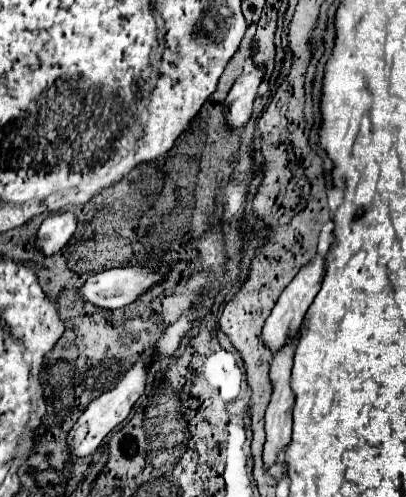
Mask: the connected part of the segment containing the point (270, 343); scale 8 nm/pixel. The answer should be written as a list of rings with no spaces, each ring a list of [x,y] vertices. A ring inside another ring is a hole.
[[[315,256],[313,262],[309,262],[305,268],[301,268],[299,274],[293,278],[293,282],[283,290],[283,294],[279,296],[273,312],[265,320],[265,326],[261,330],[261,340],[263,340],[263,346],[271,354],[277,354],[283,346],[287,346],[291,342],[291,338],[295,338],[295,334],[297,334],[297,330],[299,330],[299,326],[303,322],[303,316],[305,316],[307,308],[311,306],[315,294],[321,288],[321,282],[323,282],[323,258]]]

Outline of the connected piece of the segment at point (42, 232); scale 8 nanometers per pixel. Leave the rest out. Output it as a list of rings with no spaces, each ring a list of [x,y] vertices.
[[[63,212],[63,214],[51,214],[37,230],[33,248],[43,254],[43,256],[53,256],[57,254],[71,238],[75,232],[77,220],[73,212]]]

